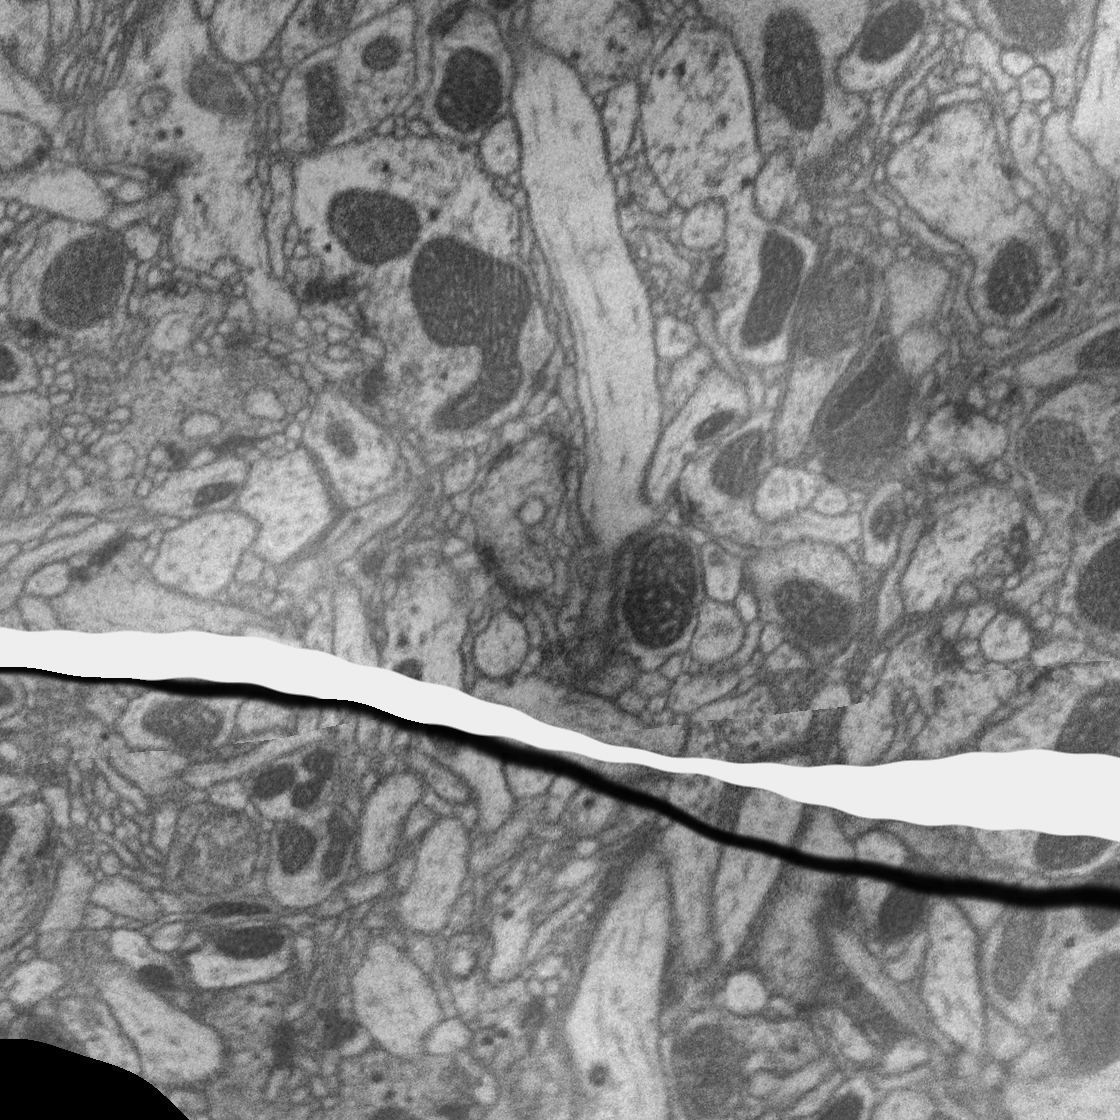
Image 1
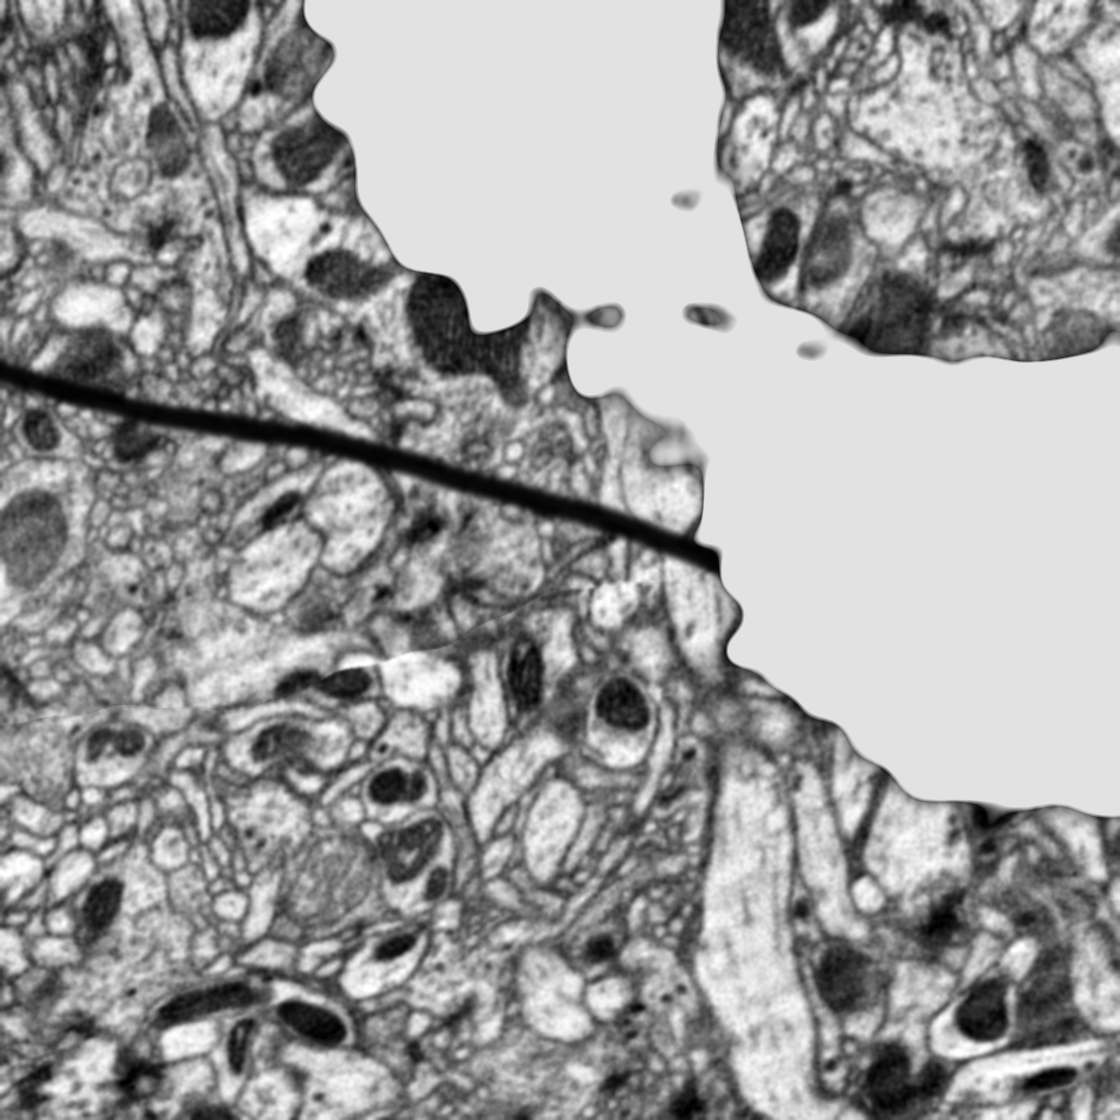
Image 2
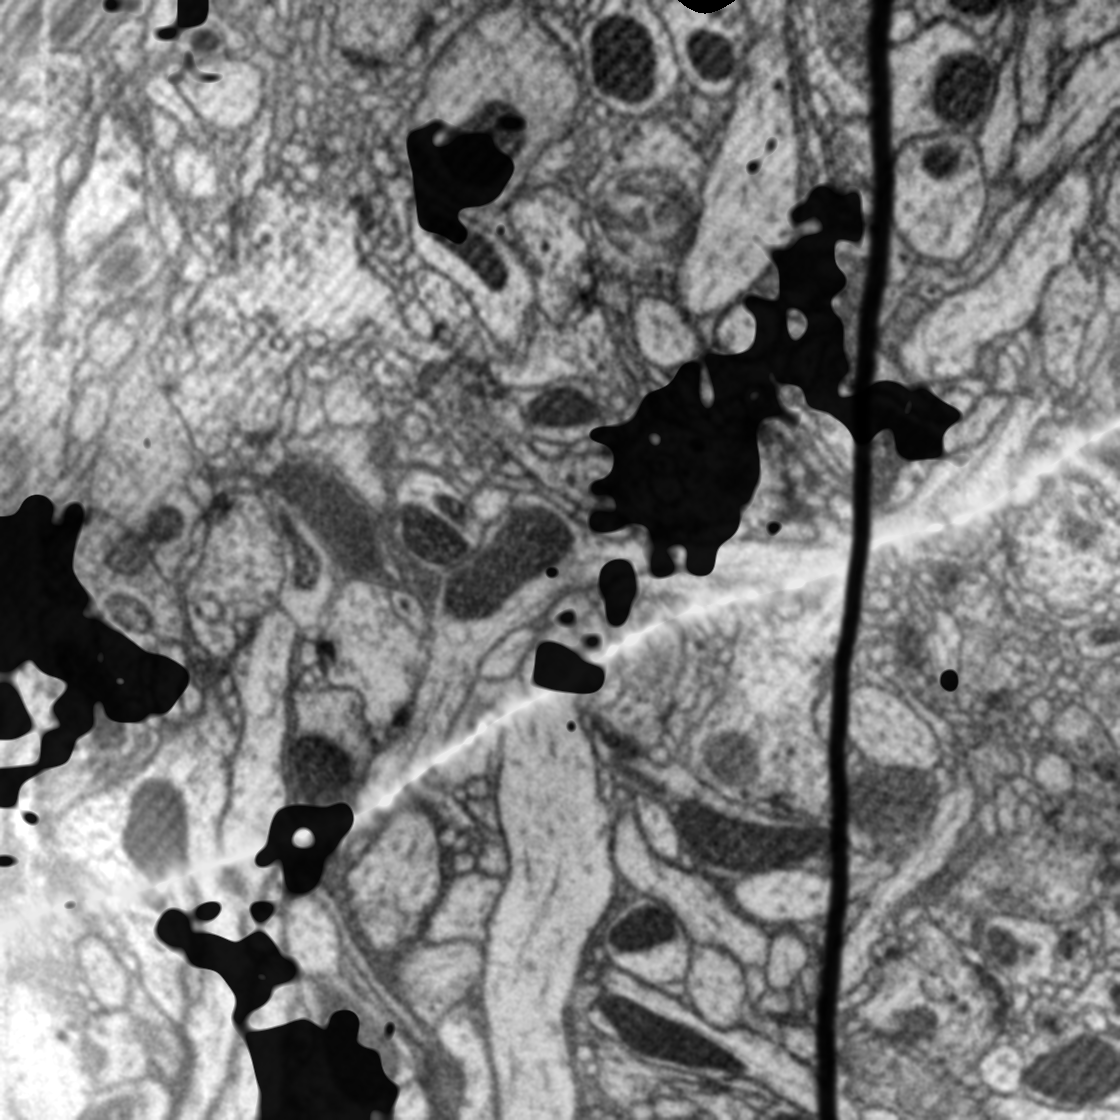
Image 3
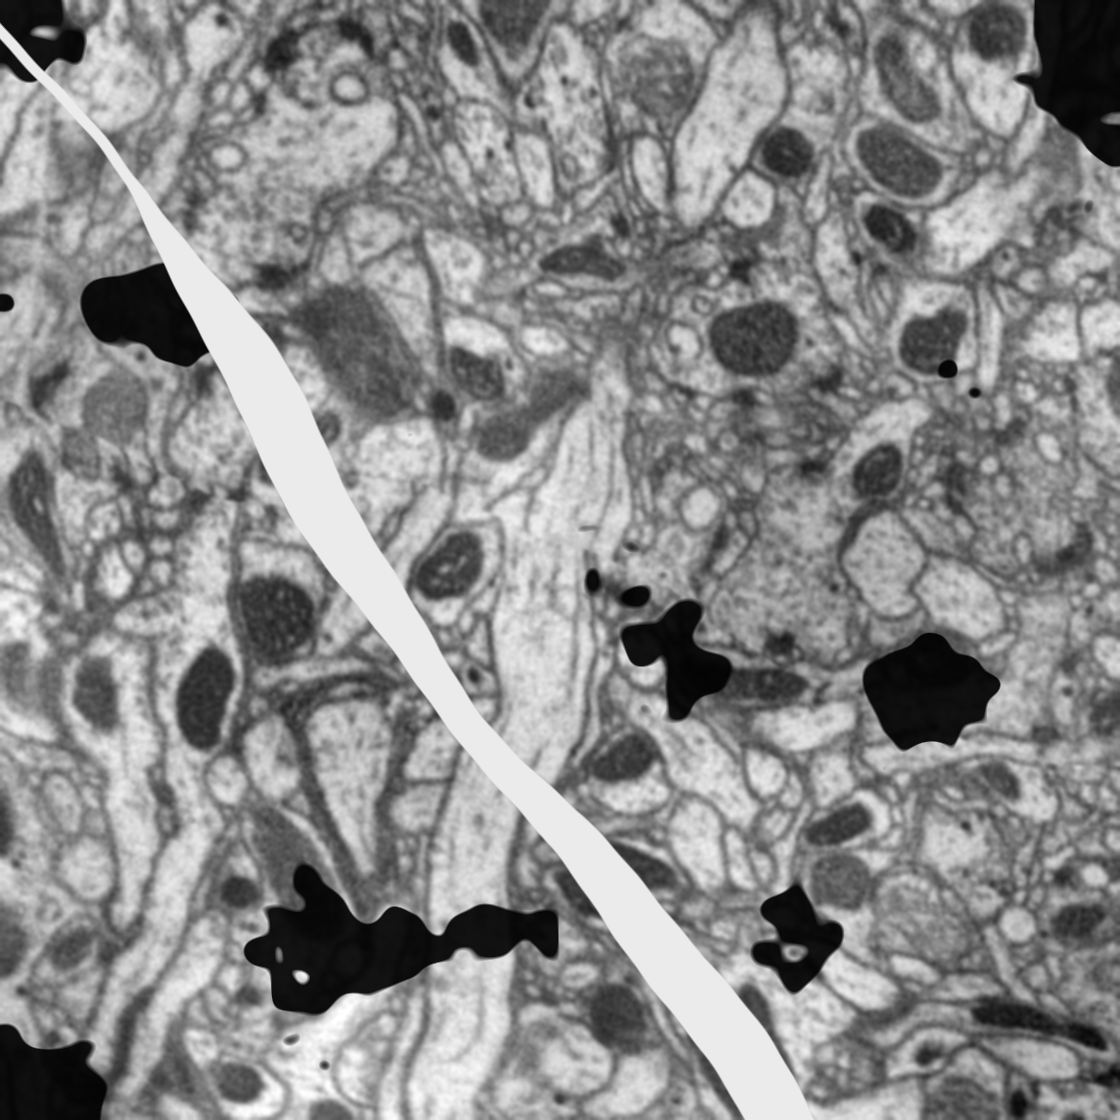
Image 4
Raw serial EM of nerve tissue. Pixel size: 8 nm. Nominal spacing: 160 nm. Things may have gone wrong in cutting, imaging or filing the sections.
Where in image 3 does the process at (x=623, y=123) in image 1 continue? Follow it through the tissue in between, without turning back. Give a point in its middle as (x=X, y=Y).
(x=665, y=338)

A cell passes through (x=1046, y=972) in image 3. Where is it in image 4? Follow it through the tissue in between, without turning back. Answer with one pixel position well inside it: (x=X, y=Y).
(x=1023, y=790)

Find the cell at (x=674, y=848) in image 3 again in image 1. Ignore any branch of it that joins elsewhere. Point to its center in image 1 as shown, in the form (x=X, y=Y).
(x=500, y=651)

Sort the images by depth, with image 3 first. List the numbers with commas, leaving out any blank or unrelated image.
3, 4, 2, 1

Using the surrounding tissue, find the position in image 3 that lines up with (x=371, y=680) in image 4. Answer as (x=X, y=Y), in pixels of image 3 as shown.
(x=407, y=829)

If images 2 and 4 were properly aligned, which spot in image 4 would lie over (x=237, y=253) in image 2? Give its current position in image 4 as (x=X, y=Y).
(x=984, y=266)

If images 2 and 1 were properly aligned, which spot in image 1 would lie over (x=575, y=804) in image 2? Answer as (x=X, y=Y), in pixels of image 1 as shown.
(x=472, y=827)

